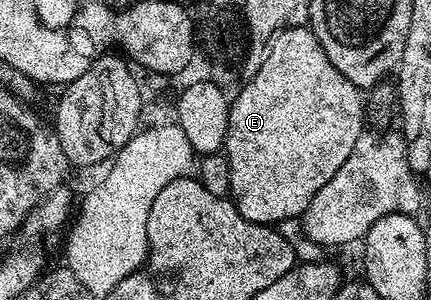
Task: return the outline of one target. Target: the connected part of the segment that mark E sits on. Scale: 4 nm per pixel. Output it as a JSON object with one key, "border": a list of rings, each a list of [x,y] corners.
{"border":[[[306,25],[282,30],[270,42],[260,71],[245,84],[238,98],[230,101],[224,146],[224,156],[231,171],[229,196],[244,219],[274,227],[279,224],[277,221],[301,218],[316,191],[344,167],[344,159],[352,155],[356,139],[364,132],[364,97],[357,85],[332,67],[332,59],[324,55],[324,47],[320,47],[316,35]]]}

